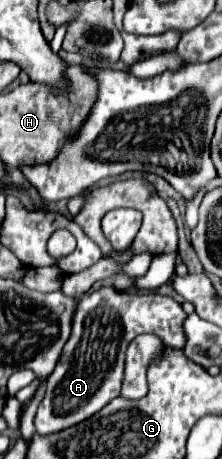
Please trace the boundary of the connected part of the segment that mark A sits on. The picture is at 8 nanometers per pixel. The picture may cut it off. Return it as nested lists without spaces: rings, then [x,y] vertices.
[[[104,286],[94,294],[82,296],[72,320],[70,340],[66,342],[62,356],[48,378],[46,396],[38,406],[36,432],[40,436],[48,436],[76,426],[116,398],[124,376],[126,346],[138,334],[154,334],[168,346],[182,348],[184,332],[180,332],[180,324],[184,322],[184,316],[186,312],[174,298],[156,292],[120,292]]]

